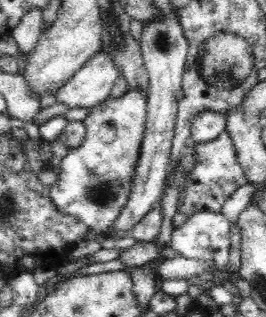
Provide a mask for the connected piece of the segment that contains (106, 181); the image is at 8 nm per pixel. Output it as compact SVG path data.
M128 89L121 98L110 96L96 104L85 118L86 136L83 142L77 148L71 149L61 160L58 181L50 188L49 195L61 213L71 215L77 221L81 220L87 230L93 231L95 235L104 236L108 228L113 226L132 193L136 162L145 133L147 106L148 100L143 89Z

